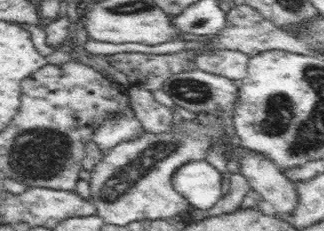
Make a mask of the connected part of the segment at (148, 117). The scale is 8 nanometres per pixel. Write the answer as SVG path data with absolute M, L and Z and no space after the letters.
M138 86L127 90L128 103L143 130L155 134L168 131L174 122L174 112L155 100L151 91Z

